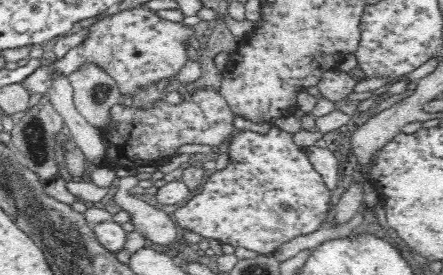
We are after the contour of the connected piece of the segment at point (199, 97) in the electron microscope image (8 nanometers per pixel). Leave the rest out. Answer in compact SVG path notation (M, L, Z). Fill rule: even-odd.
M210 86L183 91L183 102L178 106L169 105L162 96L147 106L113 104L109 108L108 122L98 128L104 145L101 162L112 169L156 169L171 160L179 161L178 150L186 144L220 146L229 142L238 132L234 127L235 116L225 98Z

